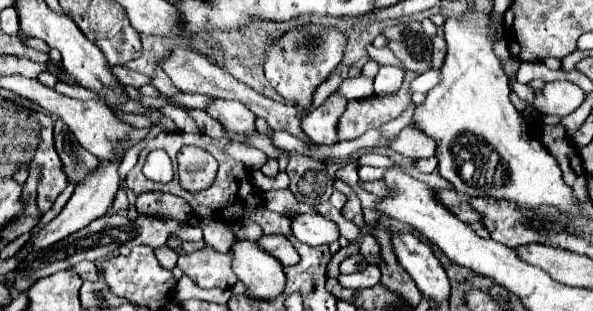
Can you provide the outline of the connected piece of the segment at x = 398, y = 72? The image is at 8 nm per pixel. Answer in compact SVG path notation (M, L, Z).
M383 65L375 77L375 93L377 95L387 95L387 93L397 93L401 83L403 83L405 71L401 67L389 67Z

